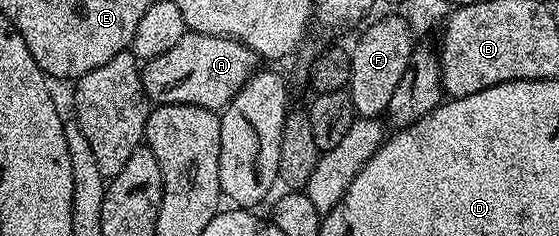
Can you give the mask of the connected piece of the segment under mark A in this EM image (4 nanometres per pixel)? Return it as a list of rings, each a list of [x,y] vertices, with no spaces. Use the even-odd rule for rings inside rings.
[[[188,32],[173,44],[173,48],[169,48],[169,52],[146,59],[141,73],[143,87],[152,103],[161,106],[193,104],[219,112],[230,104],[237,92],[241,92],[256,69],[256,54],[235,38]]]

